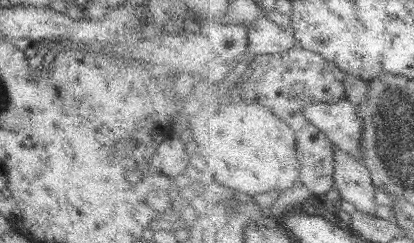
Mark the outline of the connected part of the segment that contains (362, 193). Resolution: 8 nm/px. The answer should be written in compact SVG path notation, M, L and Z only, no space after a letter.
M336 147L336 186L341 198L352 204L359 212L374 215L377 213L375 192L371 172L364 161Z

